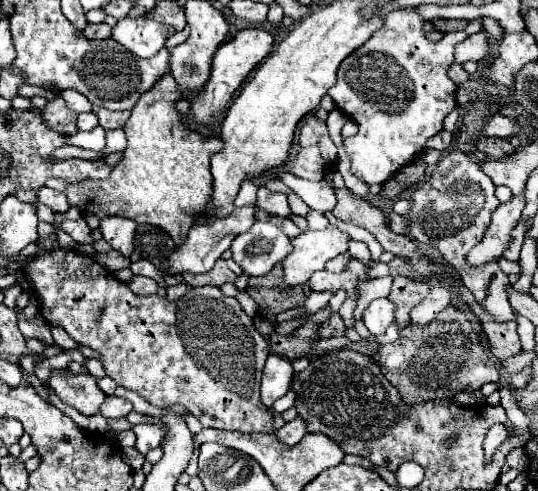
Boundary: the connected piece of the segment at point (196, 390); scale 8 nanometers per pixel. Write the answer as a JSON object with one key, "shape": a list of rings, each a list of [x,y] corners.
{"shape":[[[66,247],[44,251],[32,259],[28,257],[22,273],[26,281],[32,279],[34,295],[42,305],[40,313],[46,323],[52,327],[62,327],[78,345],[86,345],[96,351],[106,375],[120,387],[136,391],[156,407],[182,405],[204,427],[274,435],[274,413],[260,399],[262,369],[270,353],[268,337],[254,327],[252,317],[244,313],[240,303],[234,297],[224,295],[220,287],[190,287],[186,295],[176,301],[158,297],[156,293],[136,295],[98,261]]]}

